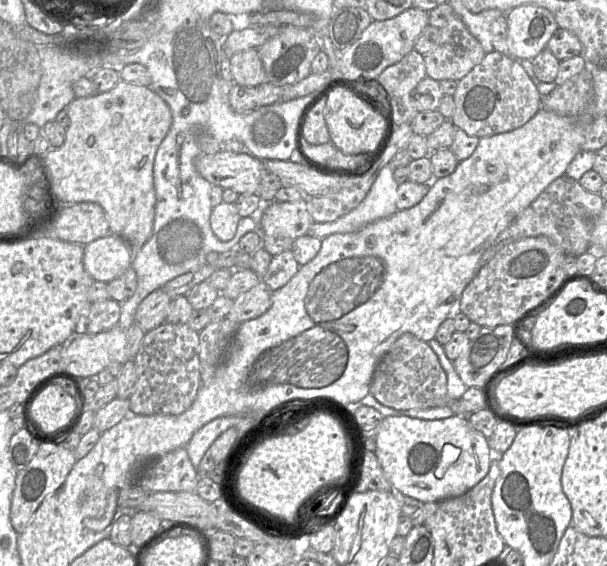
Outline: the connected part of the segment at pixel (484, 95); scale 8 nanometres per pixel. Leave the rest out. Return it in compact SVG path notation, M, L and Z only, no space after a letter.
M493 50L458 81L453 95L454 112L450 119L456 129L478 138L517 129L542 107L542 96L526 71L514 57Z

